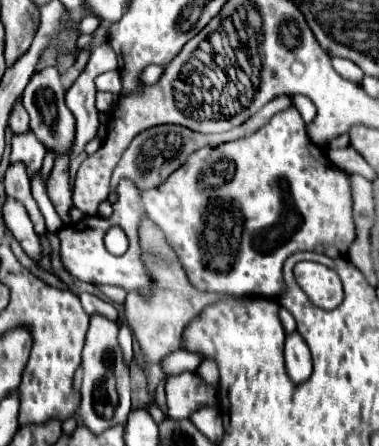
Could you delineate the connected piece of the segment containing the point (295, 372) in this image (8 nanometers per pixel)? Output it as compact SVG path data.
M292 333L286 337L284 357L286 357L286 371L294 385L300 385L302 381L306 381L312 375L310 349L308 349L306 341L300 337L300 333Z

